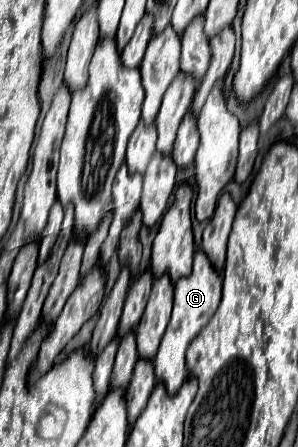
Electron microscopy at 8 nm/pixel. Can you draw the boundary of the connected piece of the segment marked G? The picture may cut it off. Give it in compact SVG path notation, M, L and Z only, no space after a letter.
M195 251L193 255L193 271L187 277L181 277L175 283L175 305L173 305L173 315L171 321L165 329L165 335L161 339L159 351L153 359L157 379L165 385L167 393L173 395L177 389L183 385L187 379L187 365L185 365L185 351L189 343L195 339L195 335L207 325L207 321L213 317L219 301L221 301L221 283L223 277L221 273L211 265L211 261L205 257L203 251Z

